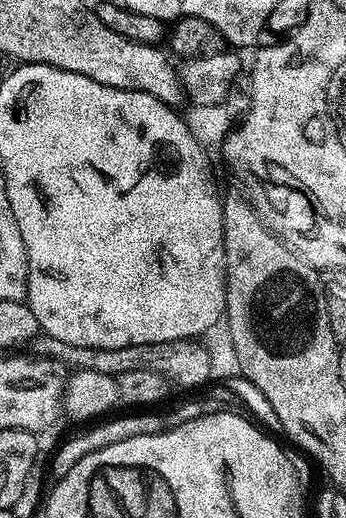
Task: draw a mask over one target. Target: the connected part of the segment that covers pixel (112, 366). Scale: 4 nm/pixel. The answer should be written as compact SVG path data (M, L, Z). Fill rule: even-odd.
M47 336L35 339L35 353L44 360L51 360L61 367L72 366L73 371L93 370L103 374L119 376L131 370L148 370L152 375L164 379L165 383L177 382L184 390L192 390L200 386L212 374L212 358L208 350L196 340L183 338L182 340L170 340L158 344L142 344L130 348L118 348L117 350L99 350L98 348L82 348L74 344L66 344L62 340L54 340Z

